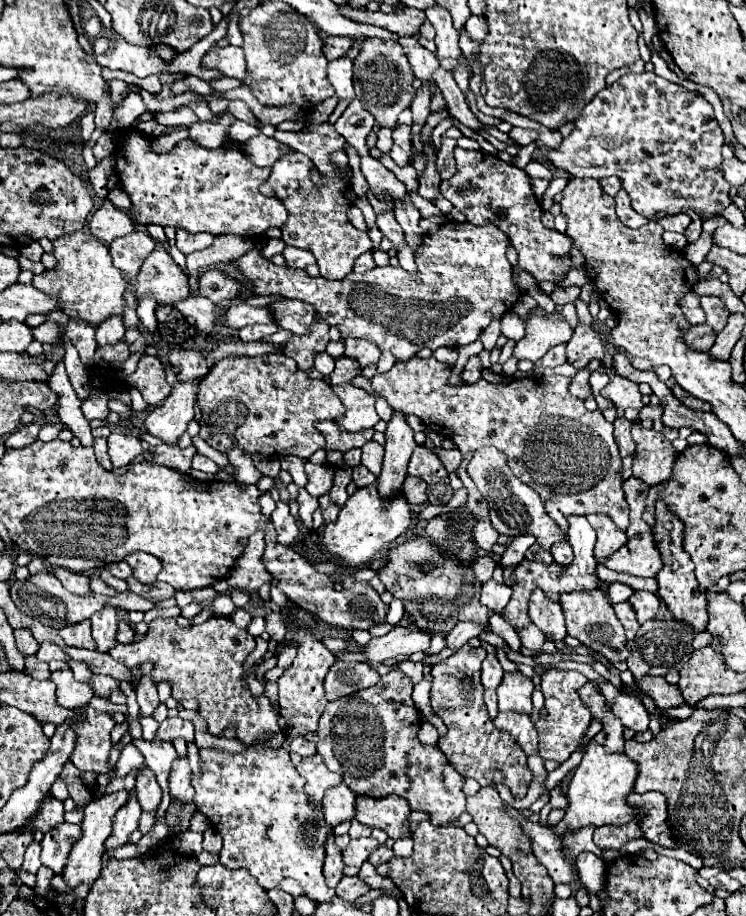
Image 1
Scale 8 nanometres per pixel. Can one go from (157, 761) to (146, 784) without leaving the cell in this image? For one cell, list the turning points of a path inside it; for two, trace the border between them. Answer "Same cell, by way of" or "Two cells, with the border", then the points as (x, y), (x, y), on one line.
Two cells, with the border (145, 766), (149, 767), (155, 773), (157, 782), (159, 783), (159, 786), (163, 789), (162, 802), (159, 805), (155, 817)

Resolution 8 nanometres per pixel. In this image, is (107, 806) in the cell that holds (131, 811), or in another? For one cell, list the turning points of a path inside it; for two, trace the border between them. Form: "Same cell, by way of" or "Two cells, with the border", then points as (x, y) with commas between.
Two cells, with the border (105, 853), (104, 845), (106, 845), (106, 841), (111, 835), (113, 818), (128, 802), (128, 797), (131, 797), (134, 791)

